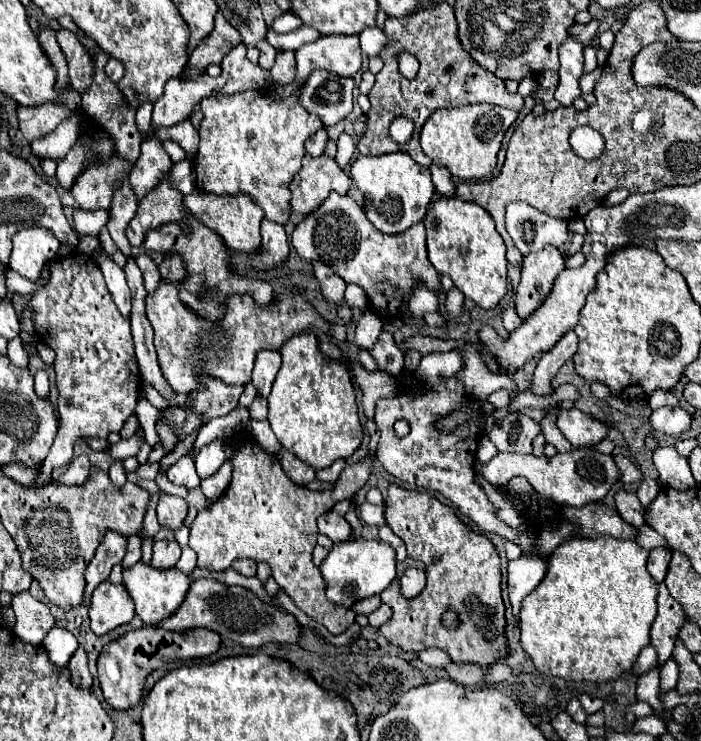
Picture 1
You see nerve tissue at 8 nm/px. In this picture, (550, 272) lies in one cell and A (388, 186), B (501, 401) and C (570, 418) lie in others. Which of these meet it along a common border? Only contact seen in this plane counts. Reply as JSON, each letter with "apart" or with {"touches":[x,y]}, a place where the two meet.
{"A":"apart","B":"apart","C":"apart"}

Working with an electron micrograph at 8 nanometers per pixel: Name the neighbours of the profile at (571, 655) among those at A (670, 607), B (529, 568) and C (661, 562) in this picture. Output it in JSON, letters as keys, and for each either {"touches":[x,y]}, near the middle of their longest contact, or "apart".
{"A":{"touches":[656,612]},"B":{"touches":[533,589]},"C":{"touches":[648,570]}}

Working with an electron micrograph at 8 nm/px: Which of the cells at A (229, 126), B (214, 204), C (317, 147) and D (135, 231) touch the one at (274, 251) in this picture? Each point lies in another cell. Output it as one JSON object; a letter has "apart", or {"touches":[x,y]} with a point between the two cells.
{"A":{"touches":[272,220]},"B":{"touches":[260,235]},"C":"apart","D":"apart"}

